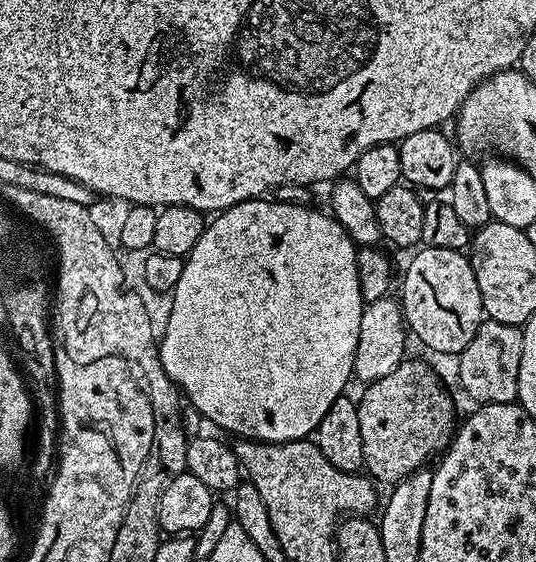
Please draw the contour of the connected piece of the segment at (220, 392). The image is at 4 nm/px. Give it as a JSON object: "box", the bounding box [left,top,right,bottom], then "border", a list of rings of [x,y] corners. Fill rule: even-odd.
{"box":[158,199,364,443],"border":[[[255,199],[241,201],[221,210],[213,218],[215,221],[211,220],[207,224],[206,230],[200,235],[200,243],[196,243],[196,247],[192,247],[192,251],[184,259],[186,266],[169,302],[170,314],[158,341],[160,363],[184,394],[185,400],[194,404],[195,411],[203,413],[212,424],[235,433],[235,438],[275,443],[309,438],[317,430],[320,419],[324,419],[328,407],[332,407],[337,397],[347,392],[346,384],[354,377],[356,339],[360,339],[360,315],[364,308],[360,279],[356,271],[358,249],[348,231],[344,231],[344,227],[334,216],[314,208],[310,205],[294,205],[291,201]]]}

